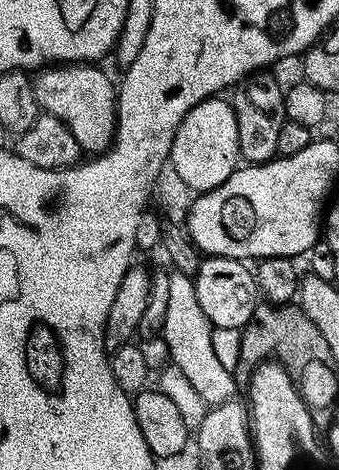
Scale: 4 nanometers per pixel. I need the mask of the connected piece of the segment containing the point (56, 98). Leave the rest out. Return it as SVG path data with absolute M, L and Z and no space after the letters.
M64 62L45 66L34 75L32 85L40 109L46 115L58 118L76 138L84 153L100 155L114 143L117 88L98 65Z

